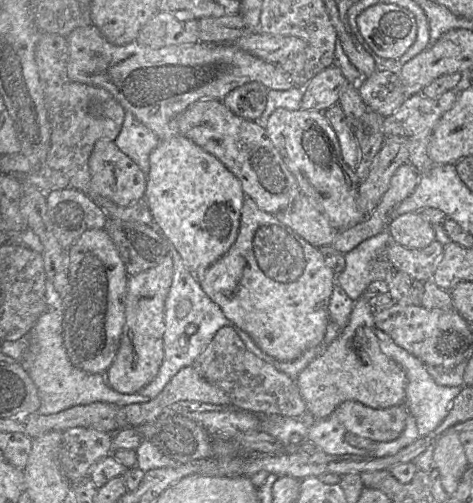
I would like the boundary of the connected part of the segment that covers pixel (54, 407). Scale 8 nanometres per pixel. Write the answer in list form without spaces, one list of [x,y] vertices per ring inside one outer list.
[[[46,280],[45,283],[45,300],[46,311],[39,316],[35,325],[31,330],[22,338],[26,339],[25,354],[20,361],[22,368],[27,372],[29,377],[36,385],[40,406],[37,413],[42,415],[51,415],[66,410],[70,407],[77,405],[88,405],[96,402],[106,402],[116,404],[119,407],[124,407],[132,404],[148,403],[150,400],[148,397],[142,396],[139,393],[135,394],[121,394],[113,390],[108,382],[106,374],[92,374],[85,372],[70,362],[64,344],[63,344],[63,302],[60,294],[56,291],[53,284]]]

